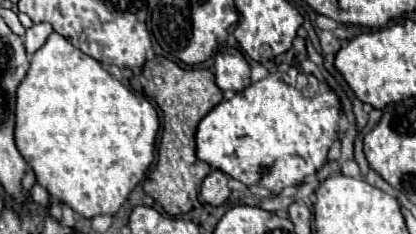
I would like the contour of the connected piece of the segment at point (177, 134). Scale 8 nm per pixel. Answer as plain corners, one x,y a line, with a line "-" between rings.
154,57
146,61
142,69
144,95
154,99
164,113
164,131
158,147
158,163
144,181
144,193
150,195
168,215
184,215
192,209
196,201
198,187
210,173
210,165
198,161
194,133
200,119
222,101
222,91
218,89
214,75
208,69
182,69
174,61
164,57

